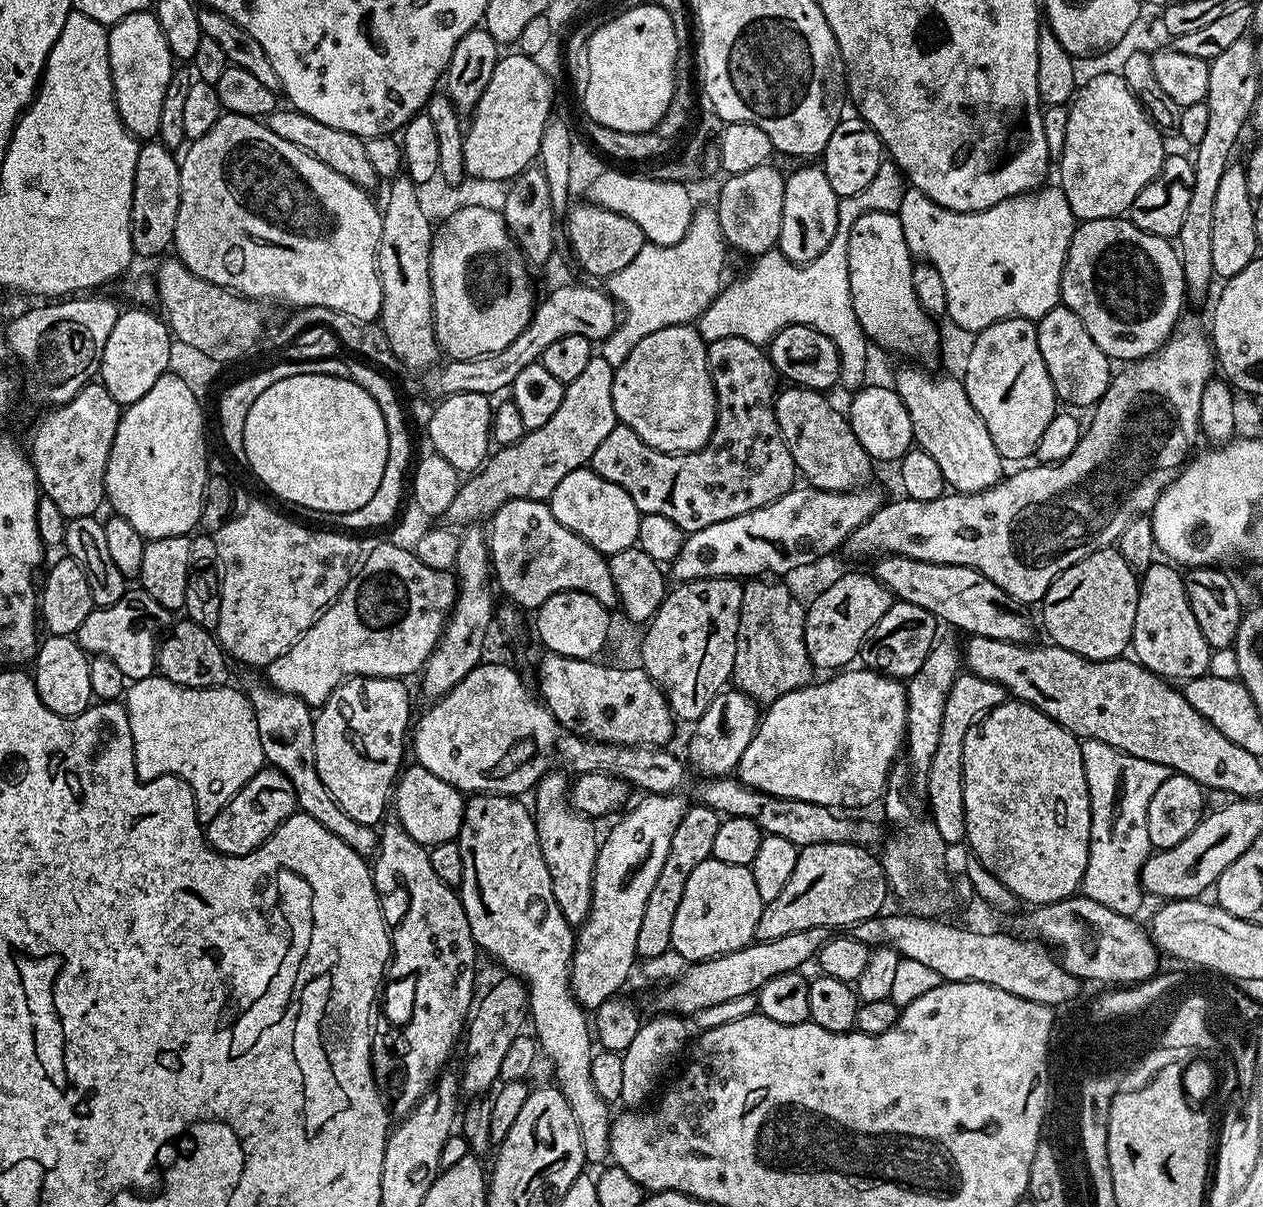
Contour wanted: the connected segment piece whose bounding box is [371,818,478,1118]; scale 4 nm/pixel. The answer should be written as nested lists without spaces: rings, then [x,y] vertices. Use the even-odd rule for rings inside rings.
[[[388,818],[383,821],[382,827],[378,832],[378,847],[374,853],[374,863],[371,865],[372,881],[376,887],[376,893],[380,896],[380,909],[384,912],[385,920],[394,922],[390,928],[392,937],[392,954],[390,957],[390,972],[393,977],[414,976],[417,986],[415,987],[413,1013],[409,1020],[402,1025],[404,1031],[404,1045],[400,1048],[400,1093],[396,1096],[396,1101],[391,1101],[390,1108],[393,1113],[397,1112],[397,1117],[403,1118],[408,1112],[419,1102],[421,1098],[427,1094],[429,1088],[436,1083],[436,1077],[445,1071],[448,1059],[452,1056],[452,1051],[457,1051],[458,1041],[461,1039],[462,1033],[465,1031],[466,1025],[470,1019],[470,1013],[474,1008],[474,995],[472,991],[476,988],[476,956],[478,957],[478,949],[474,938],[470,934],[470,922],[466,922],[466,910],[462,906],[457,889],[450,884],[444,884],[442,878],[438,878],[438,874],[434,874],[434,866],[430,866],[430,858],[428,857],[429,849],[425,845],[414,842],[414,838],[410,838],[410,834],[406,834],[406,830],[400,825],[399,820]]]

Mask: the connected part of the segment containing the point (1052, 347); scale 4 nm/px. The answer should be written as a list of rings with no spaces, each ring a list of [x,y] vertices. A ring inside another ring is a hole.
[[[1063,306],[1051,308],[1041,320],[1035,321],[1038,334],[1038,350],[1042,350],[1042,362],[1050,374],[1050,382],[1056,391],[1057,401],[1073,409],[1091,409],[1099,404],[1110,386],[1114,375],[1114,364],[1107,354],[1090,338],[1090,330],[1082,326],[1082,318],[1074,310]]]

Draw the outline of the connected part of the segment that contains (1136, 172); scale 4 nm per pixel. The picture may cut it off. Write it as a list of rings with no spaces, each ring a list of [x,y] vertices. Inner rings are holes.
[[[1119,71],[1100,72],[1085,84],[1083,81],[1068,110],[1058,187],[1066,194],[1077,221],[1123,217],[1134,198],[1162,170],[1166,149],[1161,129],[1153,124]]]

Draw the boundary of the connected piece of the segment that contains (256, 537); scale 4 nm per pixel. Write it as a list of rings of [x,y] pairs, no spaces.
[[[252,504],[245,512],[226,519],[214,532],[220,559],[220,593],[222,610],[214,635],[220,647],[233,661],[253,664],[263,669],[274,658],[282,658],[318,622],[318,618],[342,594],[352,573],[362,560],[360,544],[355,535],[343,531],[315,532],[280,512],[275,512],[268,504]]]

